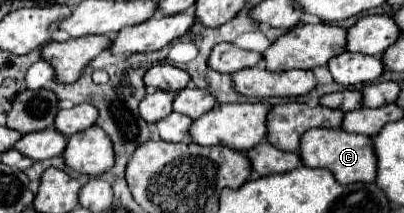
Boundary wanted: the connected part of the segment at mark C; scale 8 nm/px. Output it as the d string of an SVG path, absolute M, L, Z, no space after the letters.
M309 129L301 137L299 157L305 167L311 169L329 169L335 175L335 181L341 185L347 183L373 183L377 171L377 159L373 153L373 139L367 135L347 133L343 129Z

